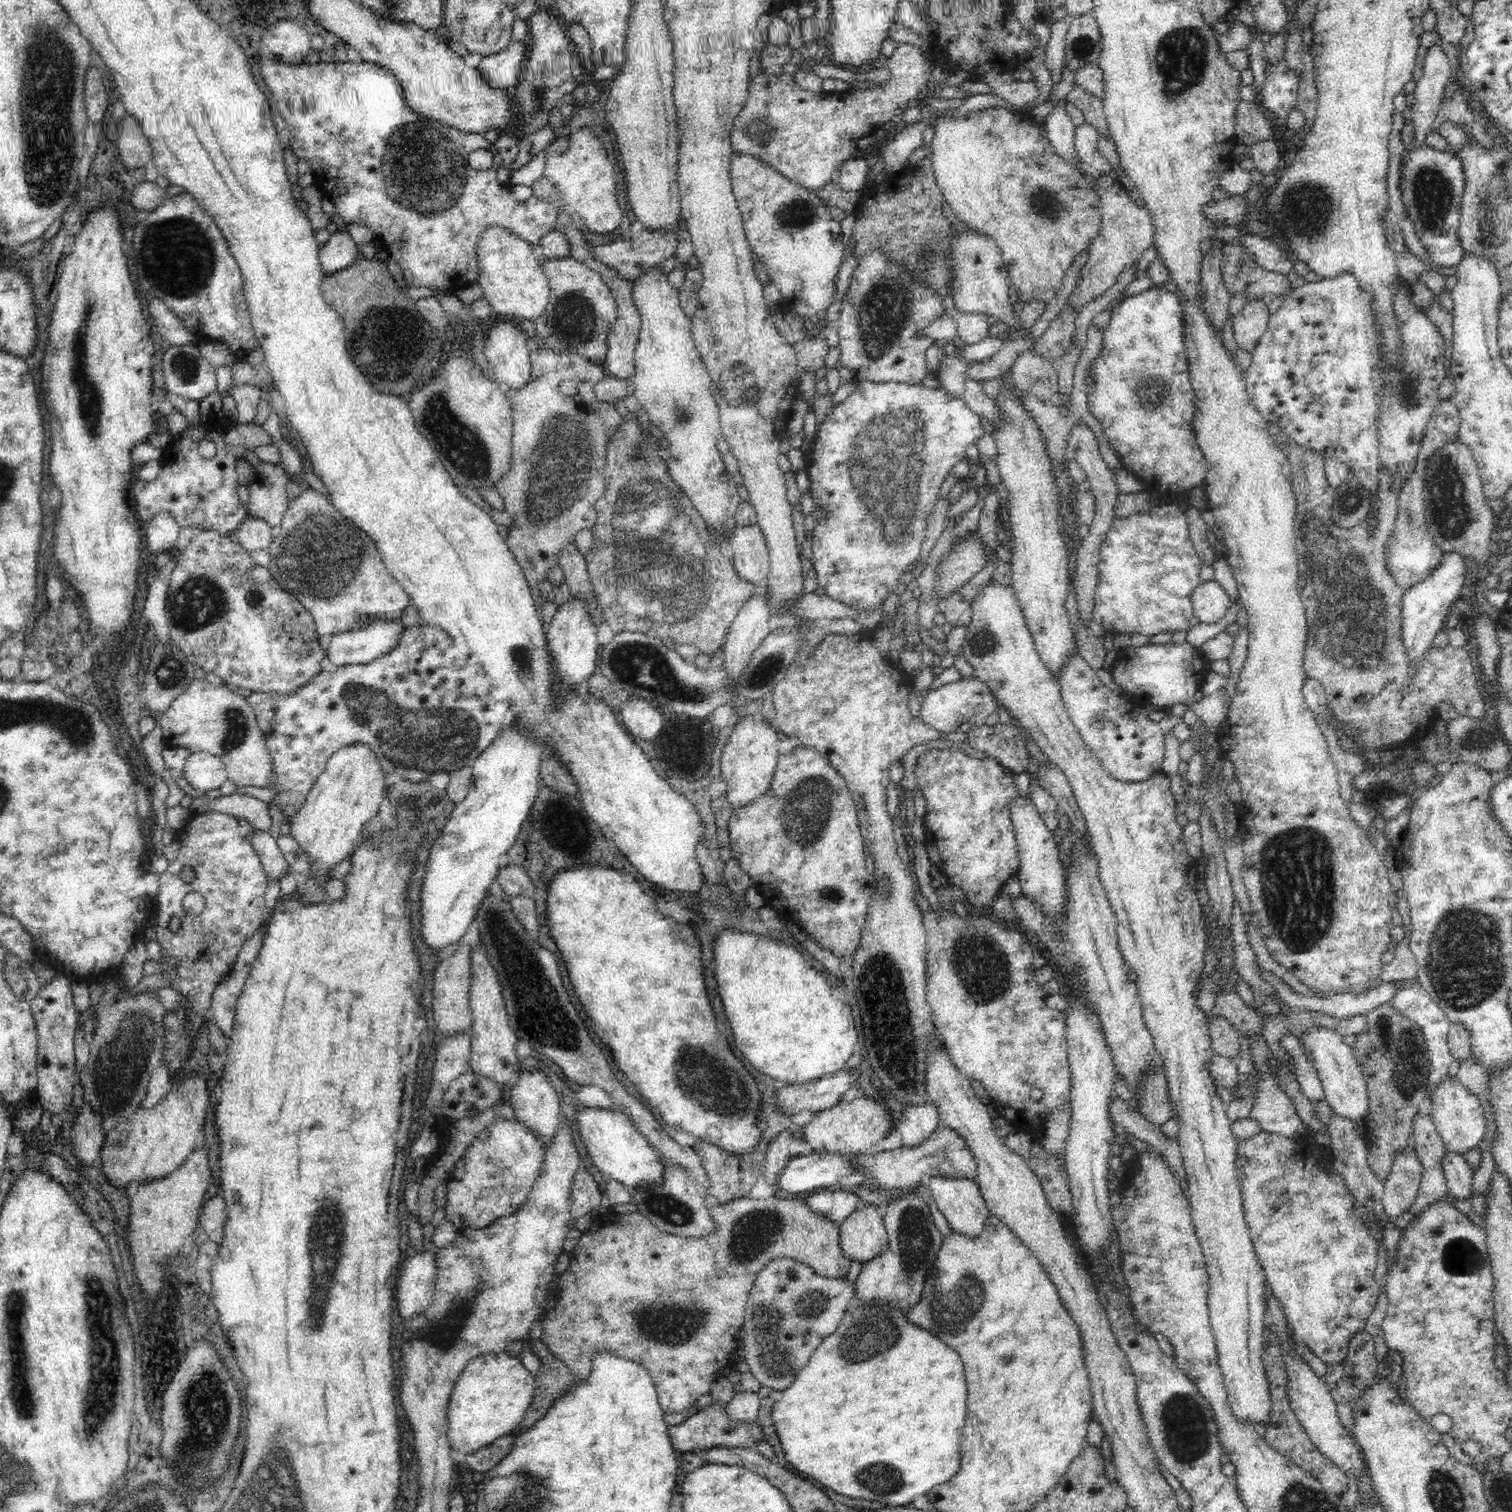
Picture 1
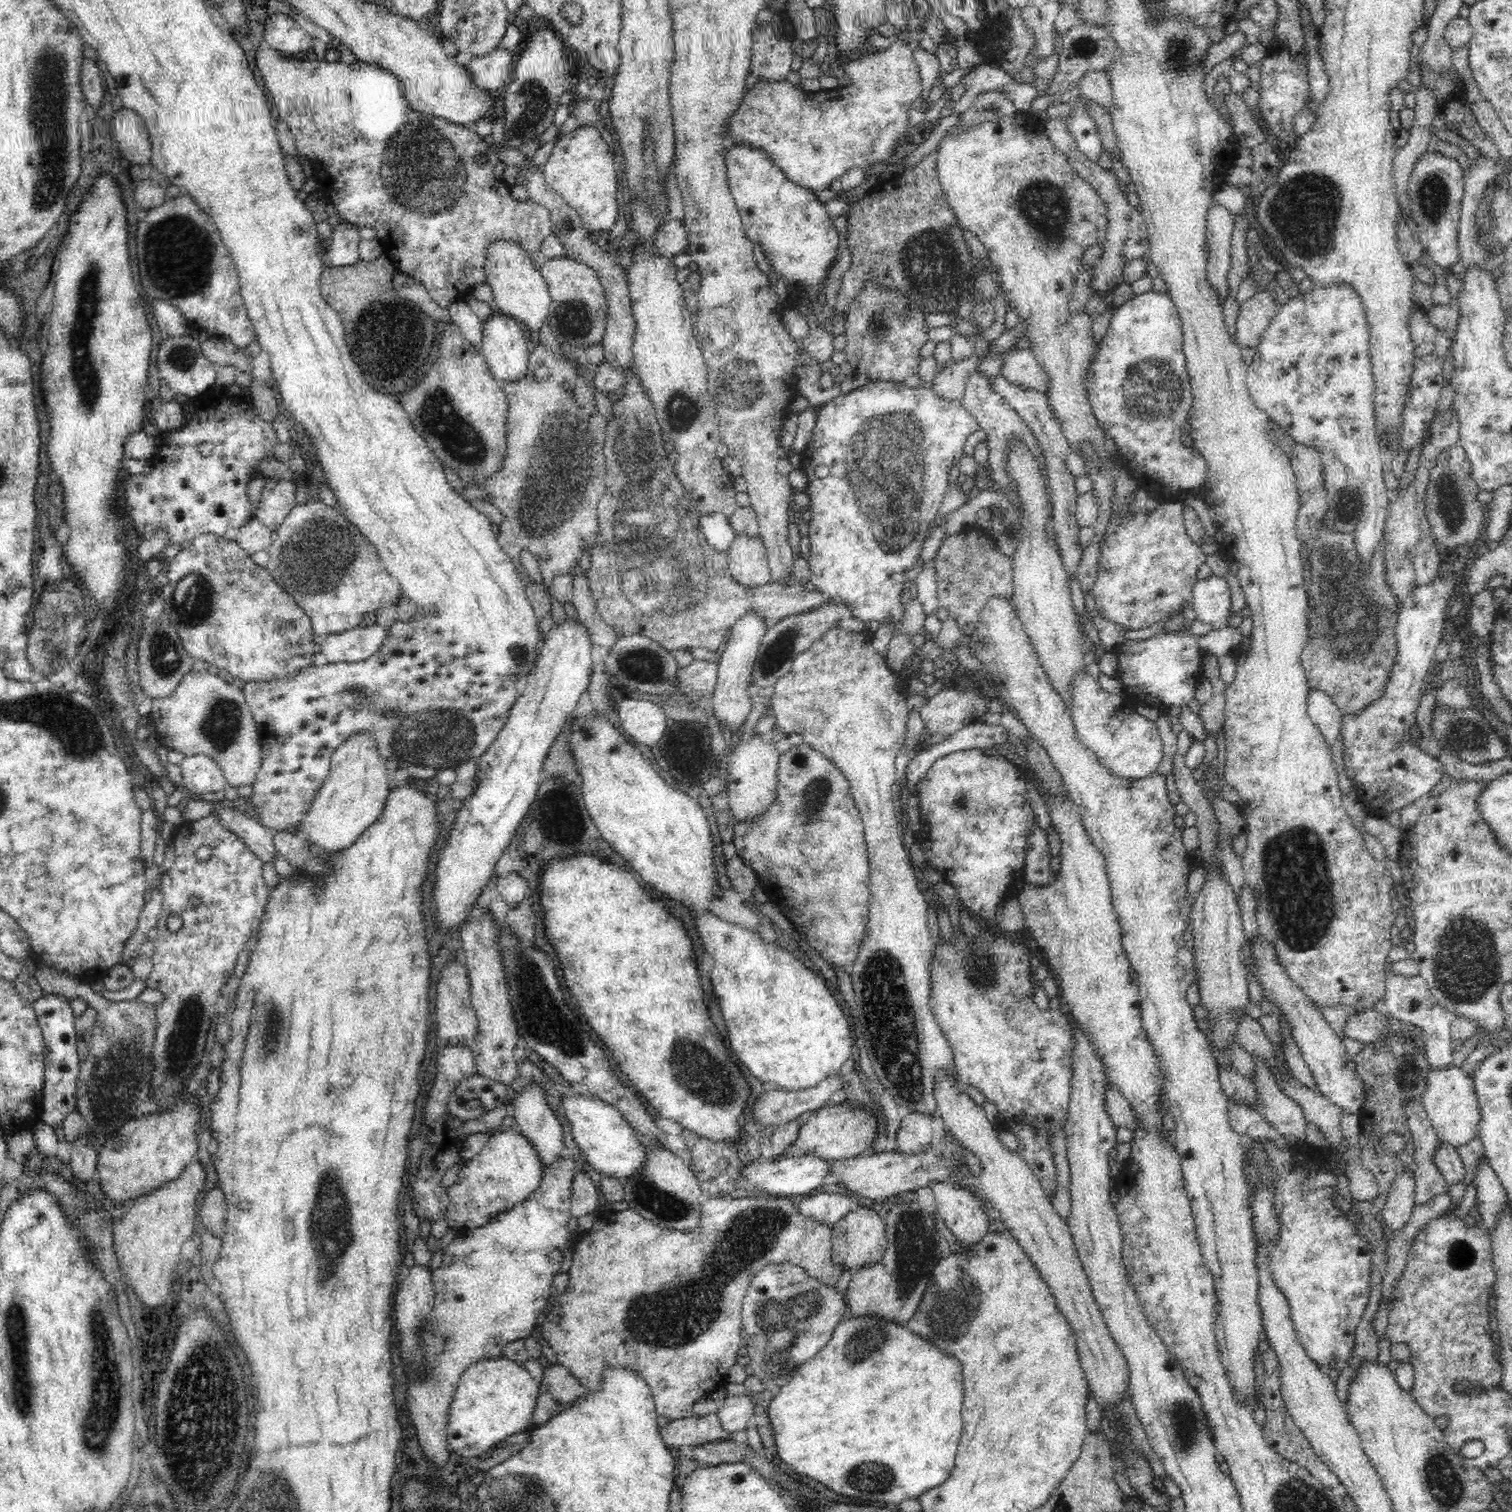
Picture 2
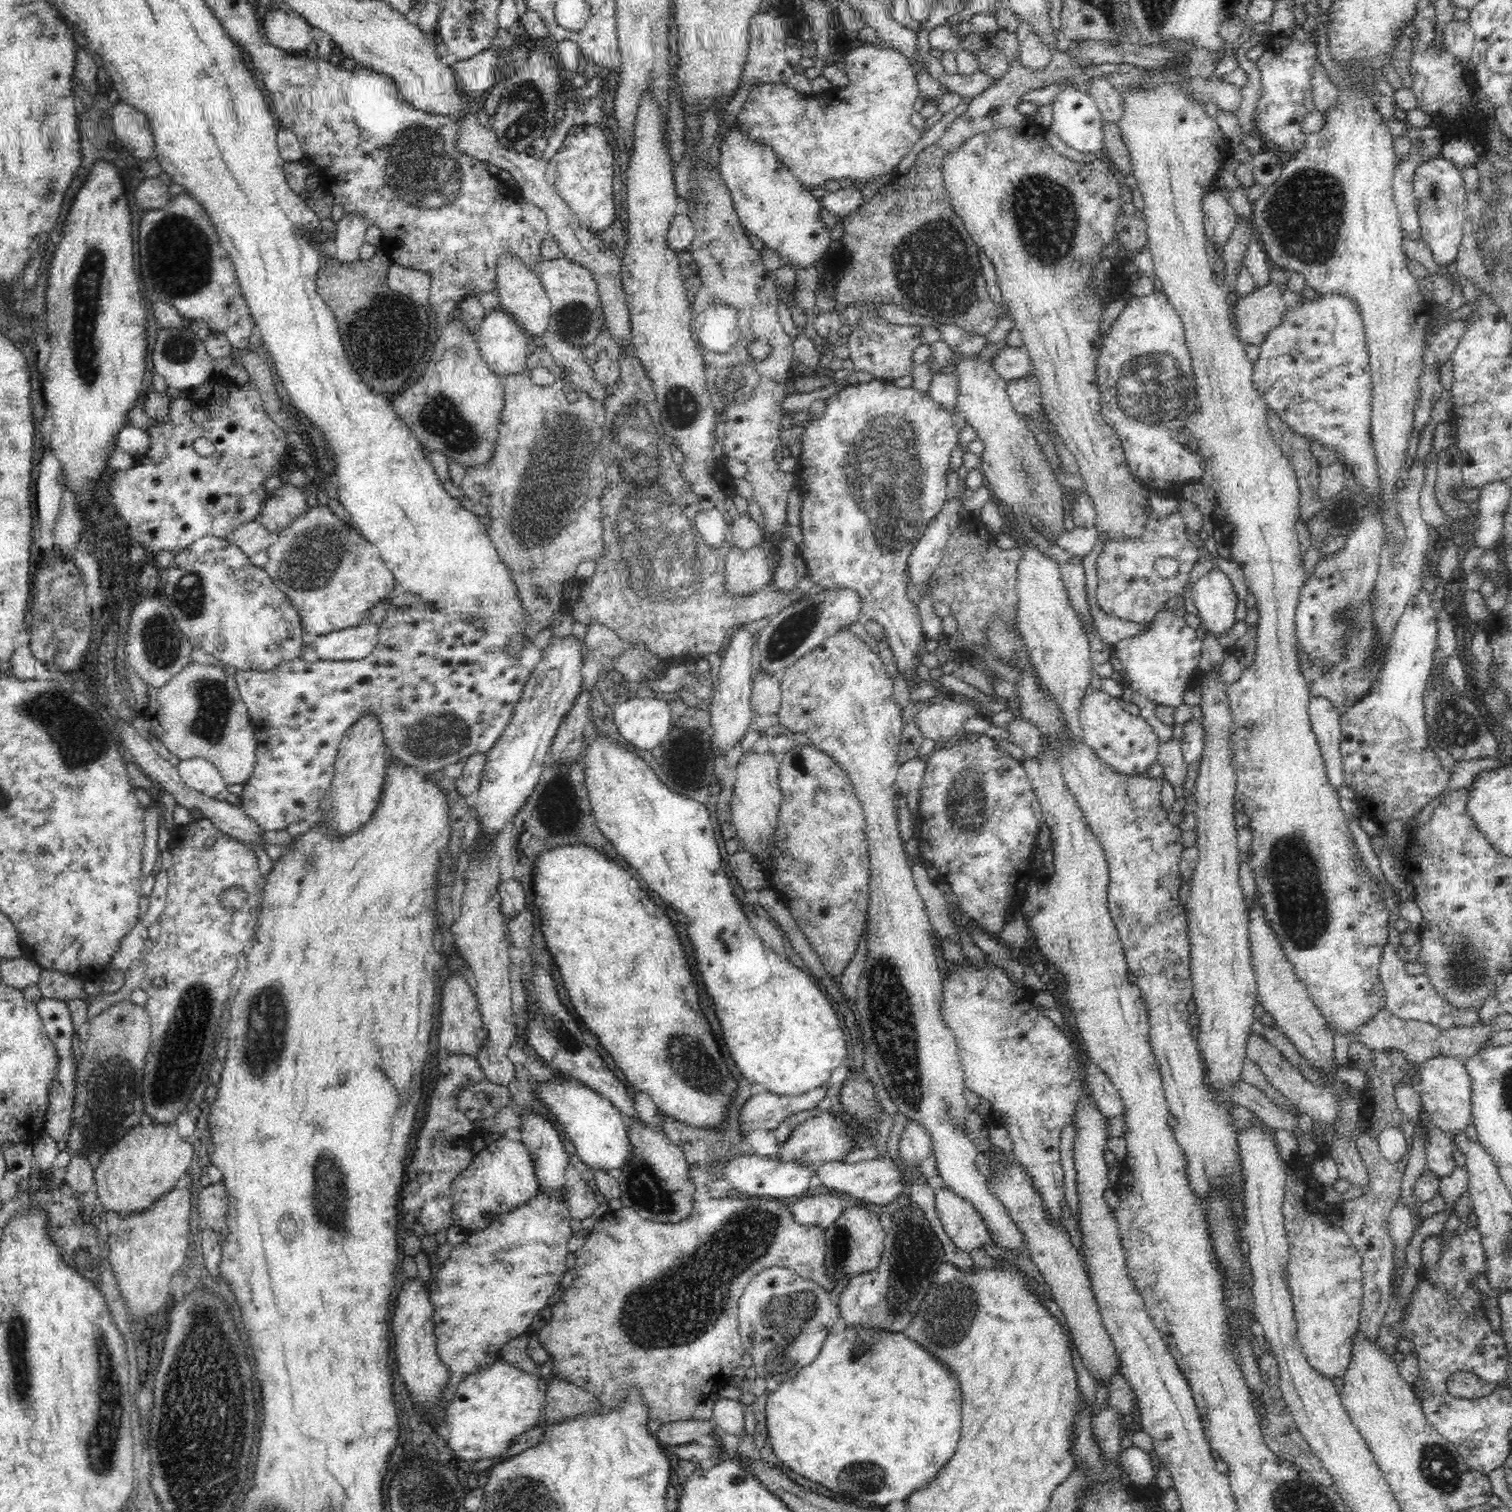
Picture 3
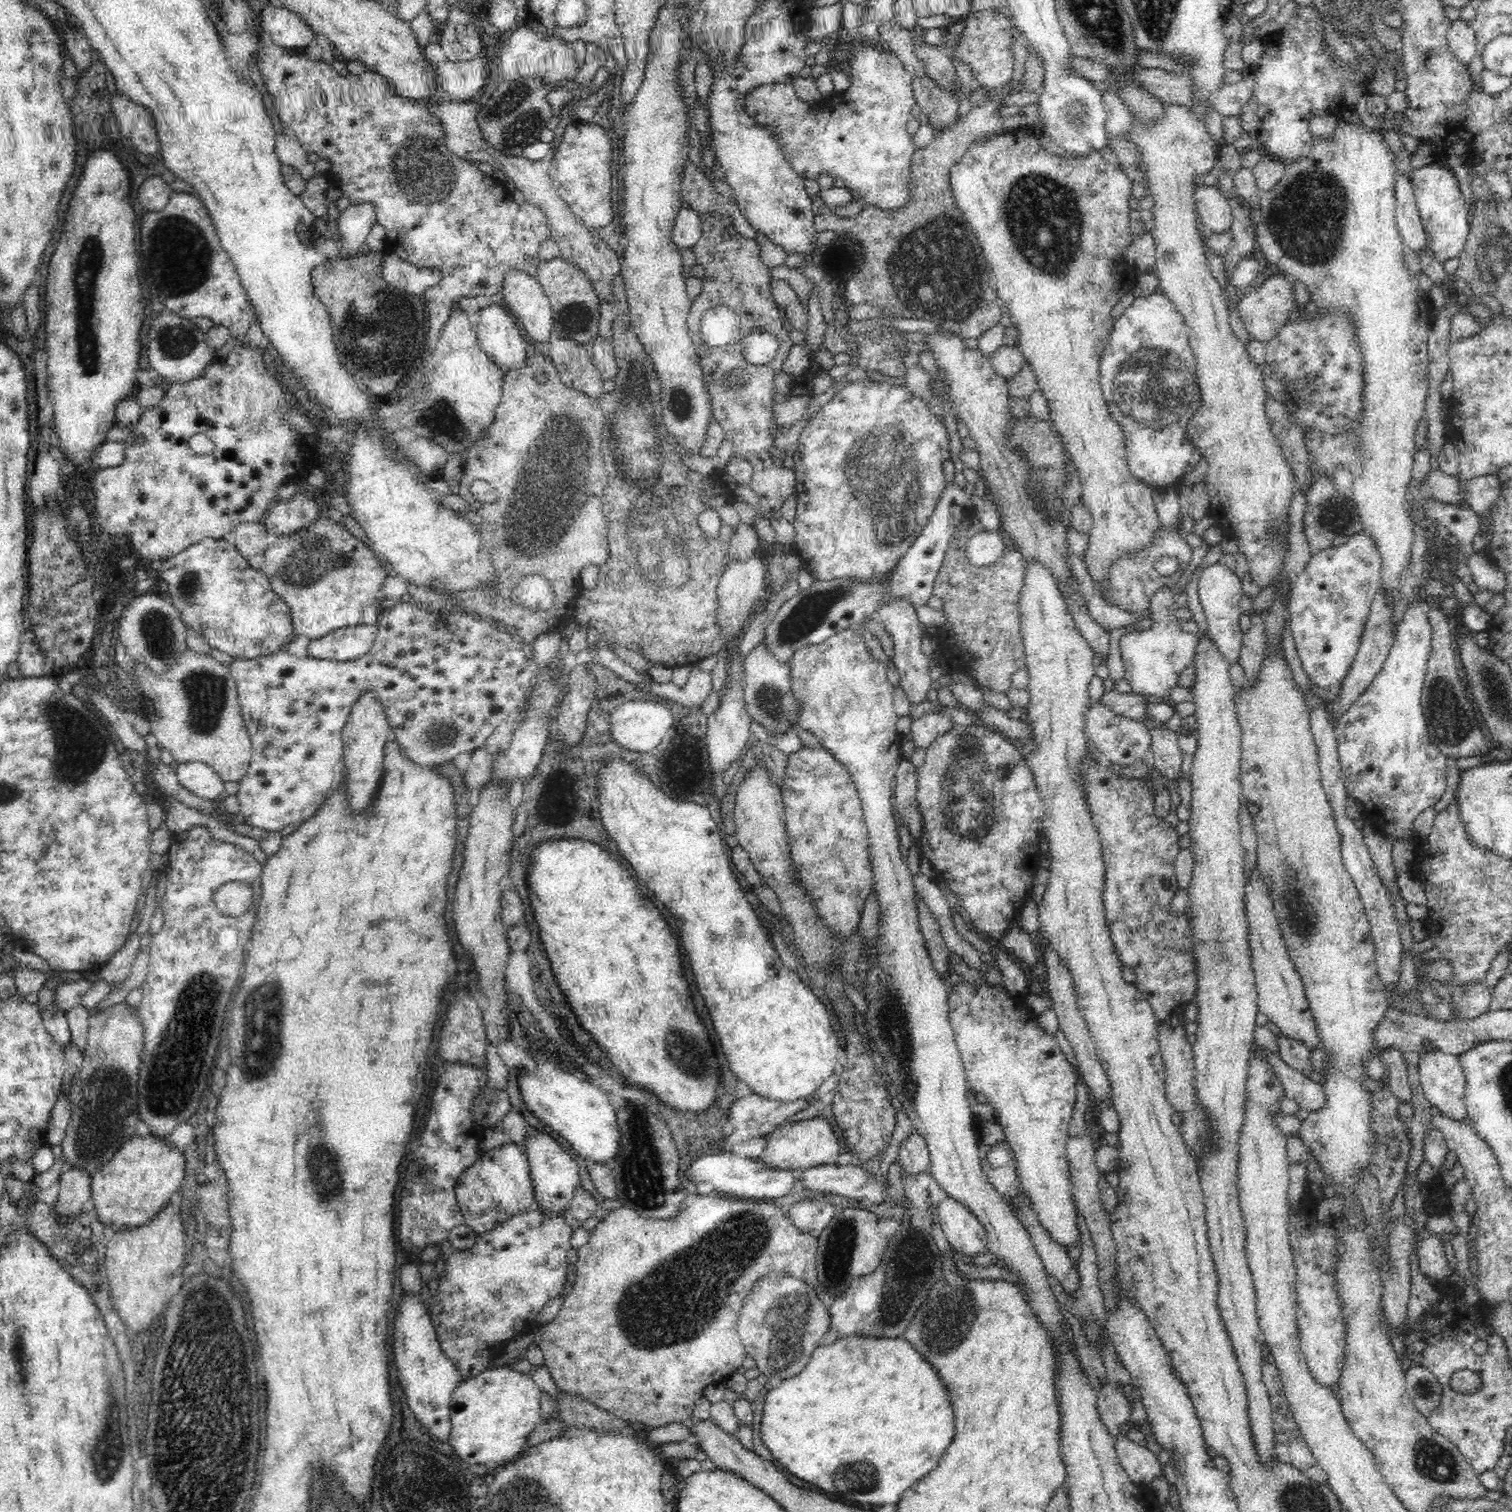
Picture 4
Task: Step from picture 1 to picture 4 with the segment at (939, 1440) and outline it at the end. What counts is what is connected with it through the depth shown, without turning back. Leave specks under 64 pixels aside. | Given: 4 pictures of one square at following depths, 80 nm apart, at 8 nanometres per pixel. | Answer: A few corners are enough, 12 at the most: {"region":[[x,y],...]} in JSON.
{"region":[[843,1335],[760,1438],[842,1503],[897,1504],[954,1436],[902,1338]]}

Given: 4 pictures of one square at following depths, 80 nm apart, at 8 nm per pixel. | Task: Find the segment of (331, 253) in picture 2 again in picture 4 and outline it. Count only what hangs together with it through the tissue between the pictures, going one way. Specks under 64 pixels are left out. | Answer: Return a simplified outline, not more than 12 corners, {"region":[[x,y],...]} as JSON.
{"region":[[371,204],[337,220],[340,258],[357,256],[377,221]]}

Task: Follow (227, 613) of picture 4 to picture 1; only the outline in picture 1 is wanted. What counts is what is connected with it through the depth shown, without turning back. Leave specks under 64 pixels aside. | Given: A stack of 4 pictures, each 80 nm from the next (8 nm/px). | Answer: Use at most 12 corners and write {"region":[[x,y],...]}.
{"region":[[229,534],[168,577],[169,633],[236,688],[322,672],[315,620]]}

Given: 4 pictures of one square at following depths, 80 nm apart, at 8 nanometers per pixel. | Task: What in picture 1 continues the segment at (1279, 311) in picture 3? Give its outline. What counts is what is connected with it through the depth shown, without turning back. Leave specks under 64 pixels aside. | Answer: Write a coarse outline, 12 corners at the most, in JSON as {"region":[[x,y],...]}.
{"region":[[1265,300],[1233,317],[1237,348],[1254,352],[1269,324]]}

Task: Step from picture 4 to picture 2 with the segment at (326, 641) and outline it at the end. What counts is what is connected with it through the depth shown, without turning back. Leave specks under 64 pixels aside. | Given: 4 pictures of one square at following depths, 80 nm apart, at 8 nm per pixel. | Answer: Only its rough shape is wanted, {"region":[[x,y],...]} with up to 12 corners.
{"region":[[368,619],[329,634],[329,663],[362,662],[377,653],[388,628]]}

